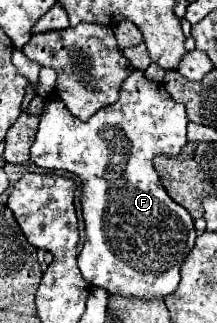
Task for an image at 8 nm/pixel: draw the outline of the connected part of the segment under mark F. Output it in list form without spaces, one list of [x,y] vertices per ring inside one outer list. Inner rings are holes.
[[[134,71],[134,73],[124,81],[124,85],[122,85],[122,89],[120,89],[120,99],[118,99],[114,105],[110,105],[110,107],[102,109],[100,113],[92,115],[92,117],[88,119],[88,123],[86,123],[86,121],[80,121],[80,119],[76,119],[76,117],[72,117],[72,113],[64,107],[64,103],[60,103],[60,99],[48,99],[48,101],[46,101],[46,107],[44,107],[44,111],[42,111],[42,115],[40,115],[40,127],[38,127],[38,133],[36,133],[36,141],[34,141],[32,149],[30,149],[30,159],[32,159],[32,163],[36,163],[38,167],[66,169],[66,171],[70,171],[70,173],[76,173],[76,175],[82,179],[82,183],[84,183],[84,187],[82,187],[82,213],[84,213],[84,225],[86,225],[86,243],[84,243],[84,247],[82,247],[82,251],[80,251],[80,255],[78,255],[78,267],[80,267],[84,279],[86,279],[88,283],[92,283],[94,287],[102,287],[106,293],[122,293],[122,295],[140,297],[140,299],[164,299],[164,297],[172,295],[172,291],[176,291],[178,281],[180,281],[180,267],[182,267],[184,259],[188,257],[188,253],[192,251],[194,241],[196,241],[198,235],[196,235],[194,219],[190,217],[190,213],[188,213],[182,205],[178,205],[176,201],[172,201],[172,197],[166,193],[164,185],[160,183],[160,177],[158,177],[158,173],[156,173],[156,169],[154,169],[154,157],[158,157],[158,155],[168,155],[168,157],[180,155],[180,151],[184,149],[184,145],[186,145],[186,141],[188,141],[188,139],[186,139],[186,125],[188,125],[188,117],[186,117],[186,107],[184,107],[184,103],[174,101],[174,99],[168,95],[168,91],[164,89],[162,83],[148,81],[142,71]]]

